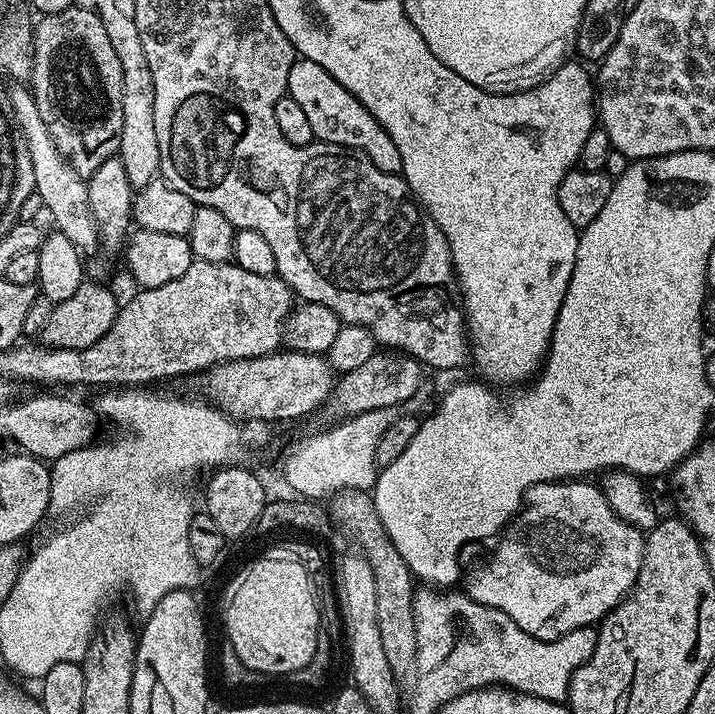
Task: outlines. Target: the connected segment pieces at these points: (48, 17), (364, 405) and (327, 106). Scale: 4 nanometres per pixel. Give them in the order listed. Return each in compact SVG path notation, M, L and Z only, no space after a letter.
M73 6L61 12L49 12L39 17L34 28L34 70L30 93L36 99L38 114L48 124L54 144L78 175L89 177L120 150L122 134L122 65L110 46L110 37L102 26L102 18L91 7Z
M380 350L376 355L370 357L358 370L350 370L339 377L334 389L334 404L344 411L344 414L355 414L357 412L373 412L383 408L399 409L399 404L404 404L420 388L420 371L422 365L415 357L395 350Z
M297 58L292 63L287 95L292 96L294 102L298 102L299 108L306 113L313 137L319 143L347 148L374 162L374 166L378 166L378 170L383 172L403 173L402 158L398 154L398 146L394 146L394 138L390 138L390 134L382 130L374 114L370 114L370 110L366 110L366 106L362 106L362 102L358 102L358 98L354 98L354 94L350 94L346 86L342 86L342 82L326 74L326 70L318 66L318 62Z

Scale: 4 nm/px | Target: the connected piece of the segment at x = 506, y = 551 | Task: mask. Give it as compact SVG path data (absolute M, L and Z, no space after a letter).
M573 478L555 484L539 484L528 491L526 503L520 509L515 520L504 529L499 537L500 545L496 548L496 553L492 556L492 561L485 566L481 572L476 572L472 576L472 581L466 587L466 595L472 600L477 600L480 604L490 606L494 610L502 610L502 614L506 614L506 618L510 618L523 630L526 634L530 634L539 640L557 640L560 636L570 634L579 628L590 628L599 625L605 616L611 613L629 592L633 591L636 586L636 579L640 573L642 566L642 558L644 557L645 533L639 528L635 528L633 524L628 524L618 513L612 509L607 495L603 491L600 492L594 485L588 484L587 479Z

